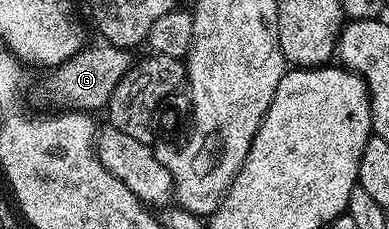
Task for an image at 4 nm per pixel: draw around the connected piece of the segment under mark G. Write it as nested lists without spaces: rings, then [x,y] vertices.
[[[100,40],[99,45],[84,44],[78,53],[50,70],[51,75],[43,83],[43,97],[59,111],[102,110],[113,95],[117,83],[131,70],[132,54],[120,45]]]

